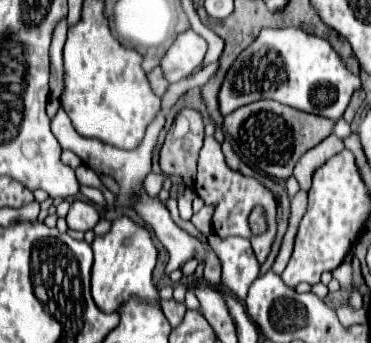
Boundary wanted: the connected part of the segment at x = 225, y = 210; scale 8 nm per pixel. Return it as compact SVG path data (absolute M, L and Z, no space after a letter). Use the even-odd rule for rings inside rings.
M214 136L206 138L204 146L200 150L194 190L206 204L216 206L216 212L214 212L214 218L212 218L216 234L222 236L222 238L226 238L226 236L248 238L252 242L252 248L254 248L254 254L256 254L258 262L262 264L262 260L266 260L266 256L270 252L270 244L272 244L272 240L276 236L276 198L274 198L274 194L270 190L266 190L254 178L248 178L248 176L242 176L240 172L230 170L226 166L226 162L224 162L224 154L220 150L220 144L214 140ZM256 206L264 208L264 216L268 220L268 228L266 228L264 234L252 234L250 224L248 224L248 216Z

